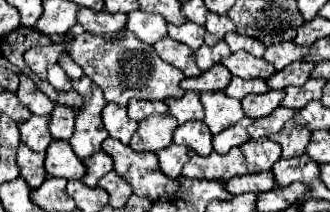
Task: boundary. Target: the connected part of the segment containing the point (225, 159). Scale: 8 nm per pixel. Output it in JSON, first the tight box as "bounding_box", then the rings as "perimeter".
{"bounding_box":[183,147,247,181],"perimeter":[[[239,147],[231,149],[225,155],[219,155],[213,151],[207,157],[201,157],[195,151],[189,151],[189,161],[183,167],[183,177],[193,177],[193,179],[227,181],[235,175],[245,175],[245,173],[247,173],[247,165]]]}

